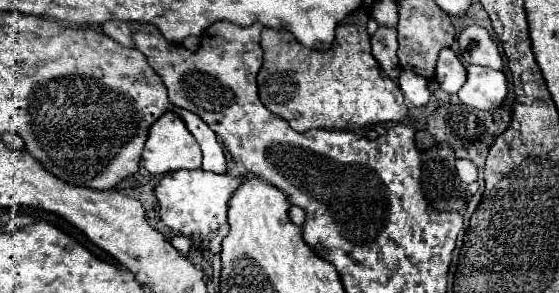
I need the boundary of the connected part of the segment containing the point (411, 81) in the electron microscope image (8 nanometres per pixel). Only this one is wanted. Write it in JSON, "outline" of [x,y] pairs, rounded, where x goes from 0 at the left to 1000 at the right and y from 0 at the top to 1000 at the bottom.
{"outline":[[[721,235],[717,256],[714,256],[714,270],[710,270],[710,283],[714,283],[721,324],[735,345],[735,358],[757,365],[757,358],[767,352],[771,317],[764,304],[764,276],[753,256],[746,256],[742,242]]]}

